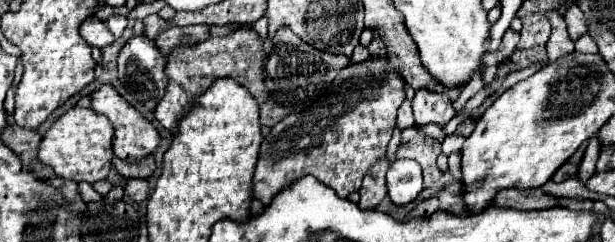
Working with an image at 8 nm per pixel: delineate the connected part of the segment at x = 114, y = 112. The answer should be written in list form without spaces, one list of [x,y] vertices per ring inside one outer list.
[[[102,85],[98,91],[92,93],[92,109],[96,113],[102,113],[110,119],[110,123],[114,125],[116,133],[114,133],[114,155],[122,161],[128,161],[128,163],[136,163],[144,157],[148,157],[150,153],[156,151],[156,147],[160,145],[160,135],[158,131],[154,129],[154,125],[144,119],[124,97],[118,95],[118,91],[110,85]]]

